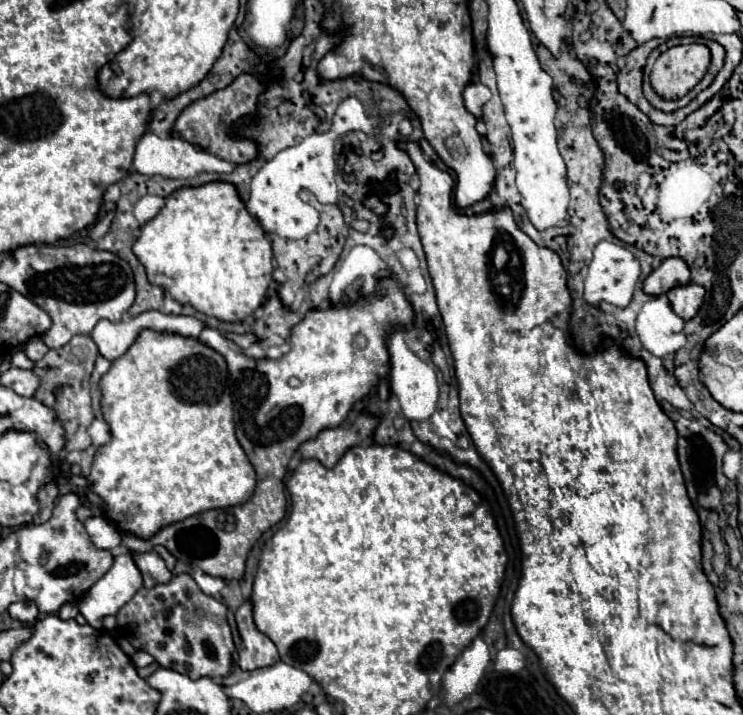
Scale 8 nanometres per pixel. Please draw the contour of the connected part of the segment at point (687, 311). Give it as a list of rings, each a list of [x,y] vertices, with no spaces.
[[[697,284],[677,286],[667,292],[667,298],[669,298],[673,312],[677,316],[683,316],[683,320],[691,320],[697,314],[697,310],[703,304],[703,296],[705,296],[705,290]]]

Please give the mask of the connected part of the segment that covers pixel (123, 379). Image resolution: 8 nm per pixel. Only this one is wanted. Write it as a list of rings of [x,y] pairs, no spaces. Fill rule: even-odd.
[[[143,330],[137,338],[137,342],[117,360],[111,362],[111,368],[101,376],[99,382],[99,390],[101,390],[101,412],[105,422],[111,428],[111,440],[109,444],[103,444],[97,448],[95,456],[93,456],[93,466],[91,466],[91,474],[87,476],[89,480],[89,488],[103,500],[105,510],[103,516],[117,528],[117,532],[125,532],[125,534],[133,534],[137,538],[149,540],[155,532],[159,532],[161,528],[181,522],[193,514],[201,514],[213,508],[229,508],[229,506],[237,506],[243,504],[251,498],[257,478],[255,478],[255,470],[249,462],[249,458],[245,456],[243,448],[239,446],[237,438],[235,438],[235,424],[233,424],[233,406],[231,406],[231,390],[229,390],[229,374],[227,374],[227,364],[223,360],[223,356],[219,352],[215,352],[213,348],[205,346],[203,342],[195,340],[195,338],[185,338],[179,334],[167,334],[167,332],[153,332],[153,330]]]

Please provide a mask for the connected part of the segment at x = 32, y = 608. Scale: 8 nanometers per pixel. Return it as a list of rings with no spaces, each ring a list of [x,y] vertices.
[[[31,600],[11,604],[9,614],[11,614],[11,618],[15,618],[15,620],[19,620],[23,624],[33,624],[39,618],[39,610],[37,610],[35,602],[31,602]]]

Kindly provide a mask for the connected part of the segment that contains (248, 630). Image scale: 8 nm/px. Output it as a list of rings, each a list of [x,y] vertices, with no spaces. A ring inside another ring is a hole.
[[[251,602],[239,606],[239,610],[235,612],[235,622],[241,636],[241,646],[239,646],[241,670],[257,670],[279,662],[275,644],[265,634],[261,634],[253,624]]]

